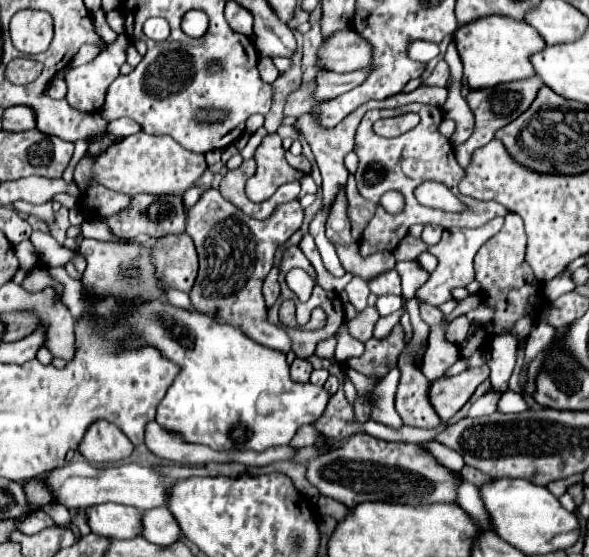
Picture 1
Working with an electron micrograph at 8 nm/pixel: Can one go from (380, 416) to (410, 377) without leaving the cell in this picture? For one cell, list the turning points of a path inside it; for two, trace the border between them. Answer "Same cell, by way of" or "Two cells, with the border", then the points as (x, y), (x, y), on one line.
Two cells, with the border (397, 367), (400, 370), (400, 380), (396, 391), (394, 405), (397, 414), (399, 414), (401, 420), (403, 421), (403, 425)

